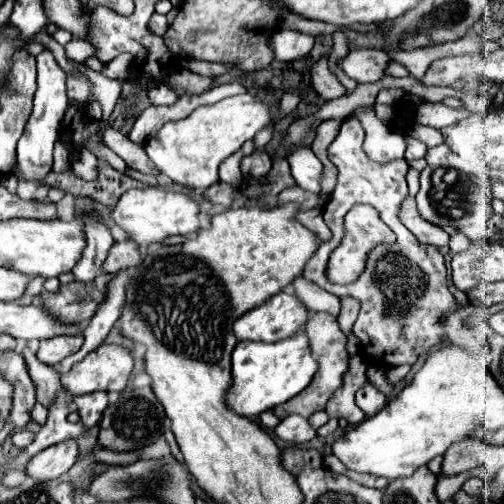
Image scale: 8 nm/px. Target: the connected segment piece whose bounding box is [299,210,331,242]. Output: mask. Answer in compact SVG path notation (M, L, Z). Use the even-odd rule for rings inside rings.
M311 210L311 212L301 212L301 216L299 216L299 220L305 224L305 226L309 226L309 230L313 230L323 242L331 236L331 232L329 232L329 228L323 224L323 218L321 218L321 210Z

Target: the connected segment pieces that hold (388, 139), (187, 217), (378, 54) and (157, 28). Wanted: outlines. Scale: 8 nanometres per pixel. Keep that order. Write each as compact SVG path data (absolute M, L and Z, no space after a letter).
M359 106L357 118L361 120L365 134L367 134L363 148L369 154L369 158L377 162L389 162L395 158L403 158L405 148L407 148L407 136L389 130L389 126L385 126L385 122L375 116L373 108Z
M147 186L147 188L137 188L137 190L127 190L115 210L113 210L113 220L119 228L123 228L131 240L135 240L141 248L141 252L151 246L159 244L163 238L171 234L183 234L189 236L199 230L199 206L193 198L189 198L183 192L171 190L171 188L161 188L161 186Z
M355 48L345 58L337 60L337 66L355 82L377 82L389 64L385 50L365 50Z
M153 14L151 16L151 22L149 22L149 28L157 34L157 36L163 36L165 34L165 30L169 28L169 22L167 22L167 18L165 16L161 16L161 14Z

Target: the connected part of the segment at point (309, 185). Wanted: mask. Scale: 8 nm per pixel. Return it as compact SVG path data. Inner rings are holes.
M299 146L297 150L293 150L289 154L287 160L289 160L291 174L297 182L297 186L307 192L313 192L321 200L325 200L327 194L323 194L323 190L321 190L321 162L319 162L319 158L307 146Z

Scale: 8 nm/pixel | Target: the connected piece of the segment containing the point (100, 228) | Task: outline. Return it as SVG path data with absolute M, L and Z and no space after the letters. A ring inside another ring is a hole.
M83 216L83 222L87 224L87 246L83 250L83 258L71 272L77 282L91 282L101 274L101 266L113 246L113 236L109 228L99 220L89 220L89 216Z

